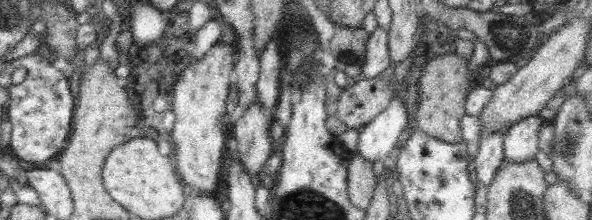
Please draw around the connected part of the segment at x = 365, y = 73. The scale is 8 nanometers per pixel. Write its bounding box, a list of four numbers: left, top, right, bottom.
[359,27,392,79]

